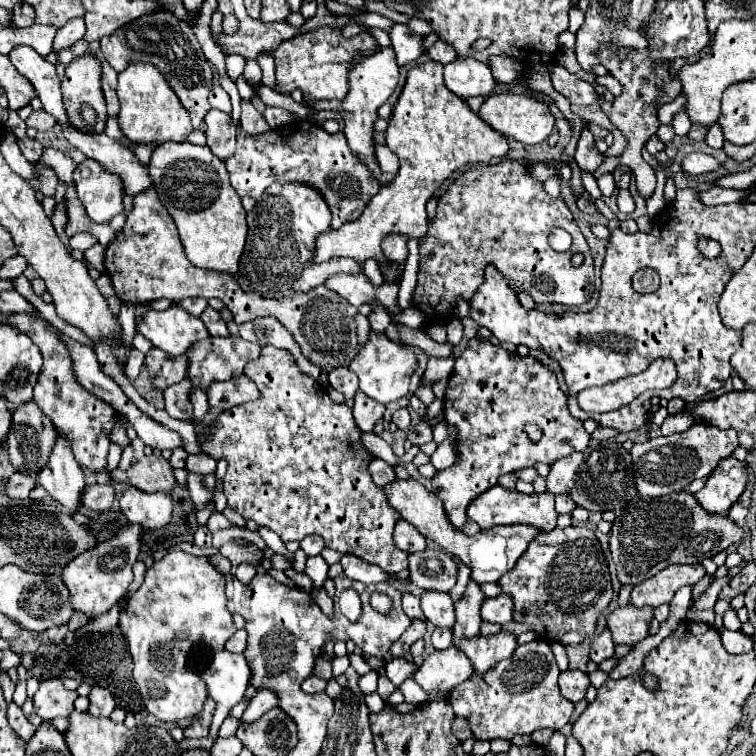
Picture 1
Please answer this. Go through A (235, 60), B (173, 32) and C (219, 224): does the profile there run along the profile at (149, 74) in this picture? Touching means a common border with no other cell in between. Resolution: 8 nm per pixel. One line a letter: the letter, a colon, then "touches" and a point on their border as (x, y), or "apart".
A: apart
B: touches (168, 83)
C: touches (172, 140)

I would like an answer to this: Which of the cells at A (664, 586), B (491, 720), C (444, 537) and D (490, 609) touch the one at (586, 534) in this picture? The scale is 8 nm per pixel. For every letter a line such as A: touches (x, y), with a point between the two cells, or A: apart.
A: apart
B: touches (544, 641)
C: touches (519, 557)
D: touches (511, 605)

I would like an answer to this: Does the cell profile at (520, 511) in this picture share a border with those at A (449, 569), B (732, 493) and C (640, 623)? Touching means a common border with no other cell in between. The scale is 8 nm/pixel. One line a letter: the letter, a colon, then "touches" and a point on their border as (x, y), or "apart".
A: apart
B: apart
C: apart

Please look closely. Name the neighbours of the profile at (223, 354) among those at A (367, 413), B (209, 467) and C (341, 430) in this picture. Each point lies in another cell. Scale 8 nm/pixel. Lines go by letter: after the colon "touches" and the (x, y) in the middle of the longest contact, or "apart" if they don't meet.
A: apart
B: apart
C: touches (252, 359)

